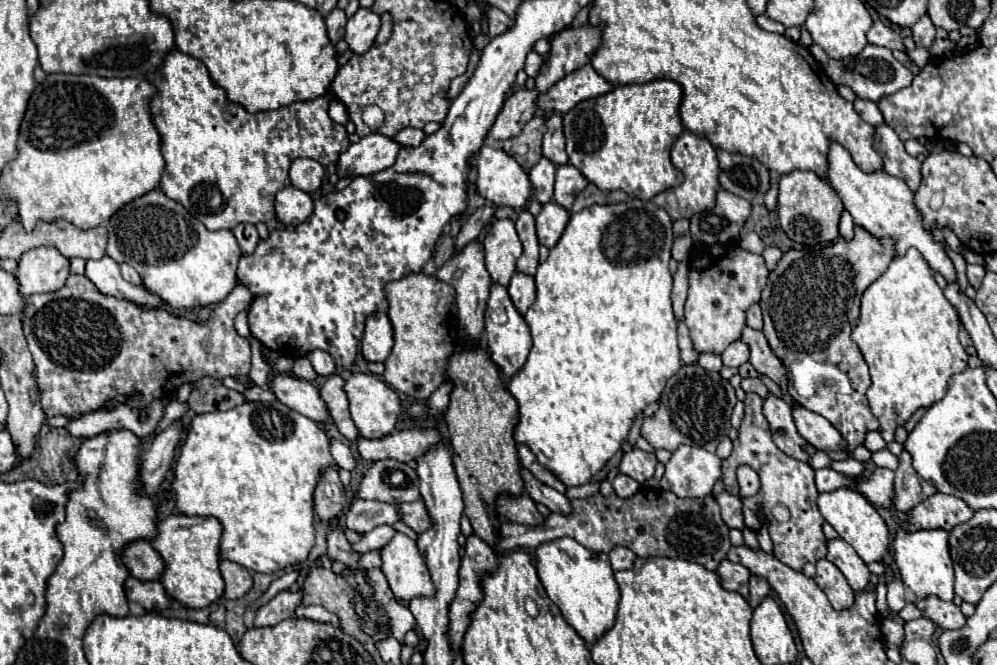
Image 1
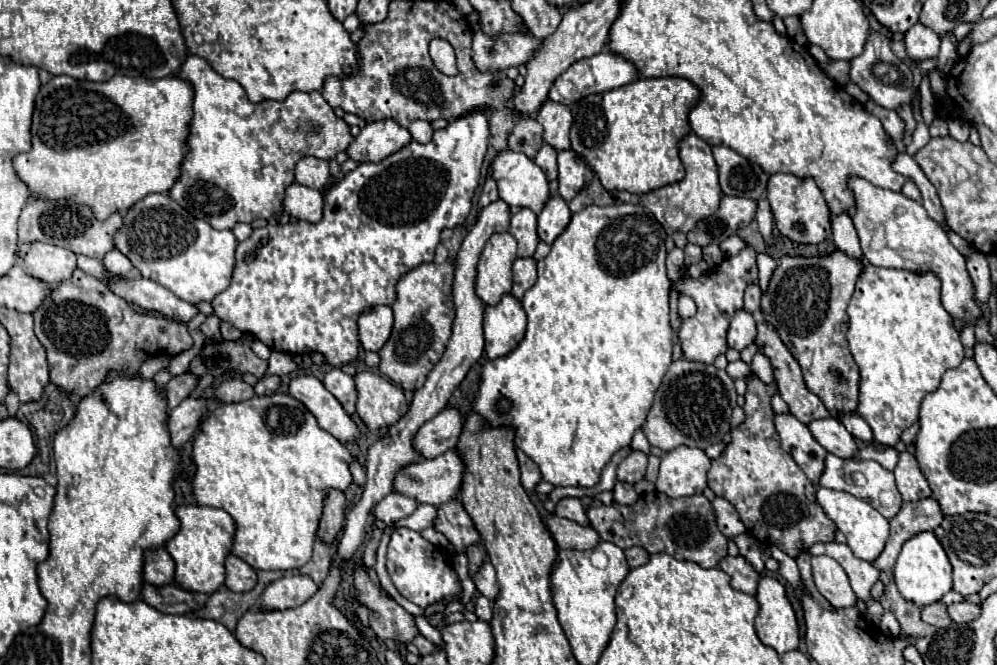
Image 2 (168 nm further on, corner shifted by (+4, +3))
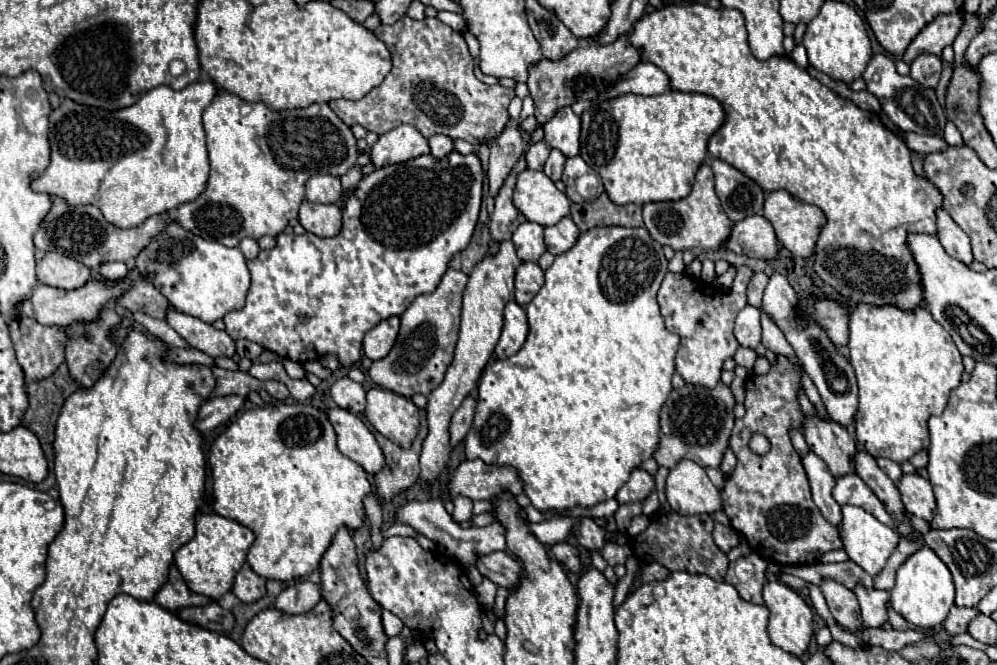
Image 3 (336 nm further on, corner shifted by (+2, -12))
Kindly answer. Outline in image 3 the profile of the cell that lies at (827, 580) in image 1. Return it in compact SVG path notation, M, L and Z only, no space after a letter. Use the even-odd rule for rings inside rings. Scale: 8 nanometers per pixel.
M822 579L820 591L824 593L830 613L838 621L840 627L844 627L848 631L858 631L862 627L858 599L848 587L844 587L842 583L838 583L834 579Z

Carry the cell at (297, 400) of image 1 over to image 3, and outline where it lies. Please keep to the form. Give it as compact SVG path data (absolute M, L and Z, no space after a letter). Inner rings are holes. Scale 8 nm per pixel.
M340 407L326 409L326 415L338 435L340 453L356 461L366 473L378 473L384 465L384 455L368 427L356 415Z

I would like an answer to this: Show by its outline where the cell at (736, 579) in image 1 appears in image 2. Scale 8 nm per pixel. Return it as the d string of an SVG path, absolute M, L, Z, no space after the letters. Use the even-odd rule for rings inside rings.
M726 556L720 562L720 568L732 578L730 584L734 590L740 590L746 594L756 594L760 574L742 556Z

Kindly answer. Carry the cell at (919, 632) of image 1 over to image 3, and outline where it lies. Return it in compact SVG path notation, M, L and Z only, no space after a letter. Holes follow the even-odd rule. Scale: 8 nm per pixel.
M954 605L954 607L950 609L946 621L942 623L942 627L944 627L944 631L948 631L950 635L964 633L966 627L968 627L968 623L970 623L970 619L976 617L976 615L978 615L976 609L966 609L966 607L956 607L956 605Z

